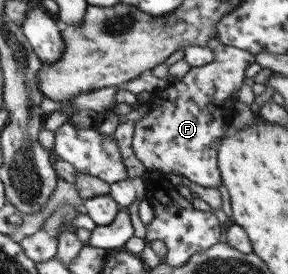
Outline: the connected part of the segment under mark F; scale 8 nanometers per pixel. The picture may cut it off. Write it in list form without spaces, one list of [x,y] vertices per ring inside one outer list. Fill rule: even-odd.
[[[211,40],[208,49],[212,51],[212,61],[201,67],[192,67],[180,79],[176,79],[168,87],[152,90],[146,101],[149,110],[133,125],[131,149],[145,169],[155,169],[164,174],[176,171],[180,176],[202,187],[217,187],[221,183],[221,175],[217,168],[216,148],[226,138],[228,130],[228,115],[232,111],[231,95],[238,91],[244,81],[244,71],[255,63],[255,57],[243,50],[221,45]]]

